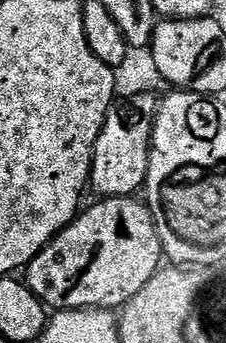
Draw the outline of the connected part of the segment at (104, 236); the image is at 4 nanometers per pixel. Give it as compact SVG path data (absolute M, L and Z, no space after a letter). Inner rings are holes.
M129 196L127 198L101 197L99 200L96 200L100 202L94 203L89 210L87 207L83 212L77 214L76 219L68 227L60 231L47 246L44 246L42 252L38 252L38 256L34 256L34 260L26 268L26 275L28 274L26 285L34 292L34 296L44 303L45 307L51 308L56 312L62 310L115 311L117 308L123 307L124 303L129 302L134 296L138 296L138 292L142 292L142 288L146 288L146 284L156 275L157 270L161 269L164 249L158 240L158 228L152 223L152 214L148 210L147 205L141 199L139 202L138 199L139 197L136 196Z

